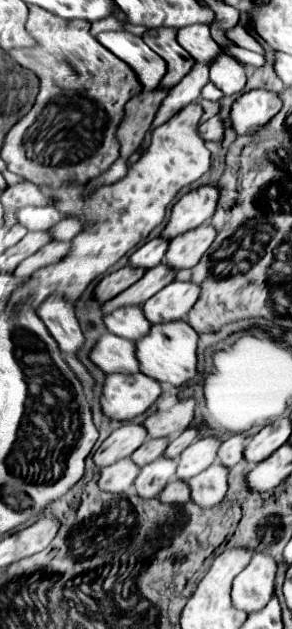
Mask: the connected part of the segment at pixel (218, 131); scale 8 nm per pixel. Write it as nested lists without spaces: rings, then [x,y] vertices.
[[[213,117],[199,125],[199,135],[205,141],[221,141],[223,139],[223,123],[219,117]]]

